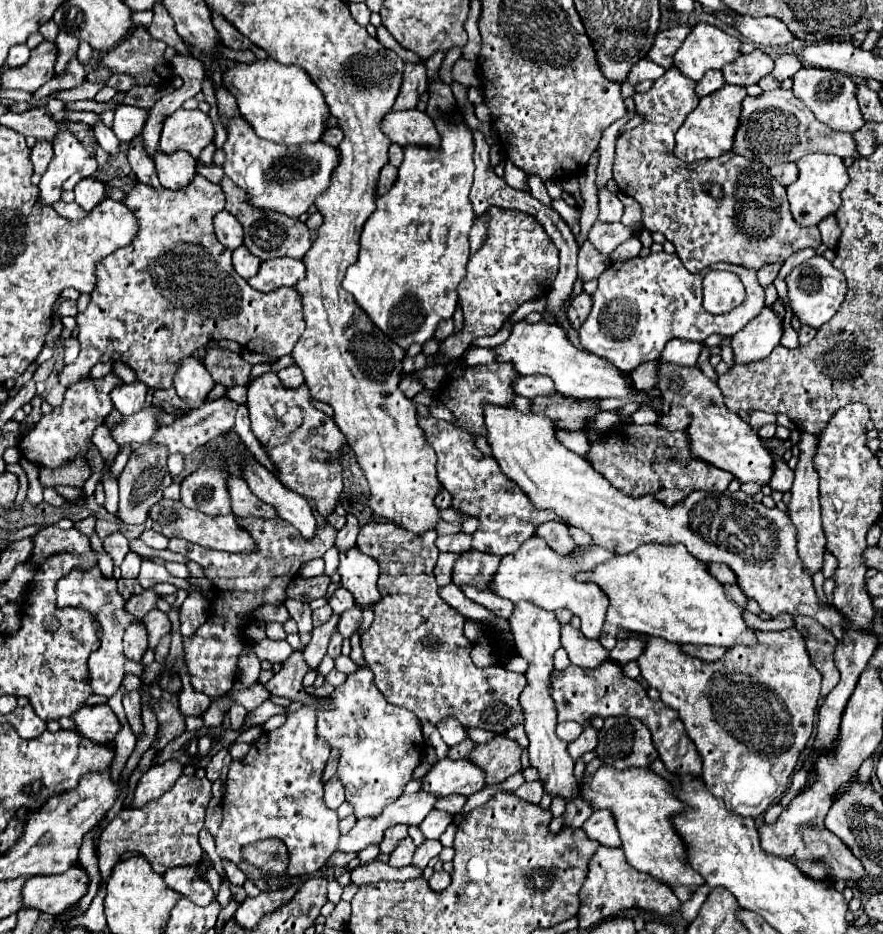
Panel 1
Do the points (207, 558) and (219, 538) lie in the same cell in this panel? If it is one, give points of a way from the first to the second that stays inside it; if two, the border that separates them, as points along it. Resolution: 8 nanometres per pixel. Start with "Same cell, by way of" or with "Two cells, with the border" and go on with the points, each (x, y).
Two cells, with the border (186, 541), (190, 541), (191, 543), (195, 543), (197, 545), (213, 550), (225, 551), (227, 553), (234, 554), (242, 554)

